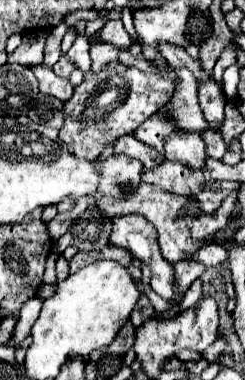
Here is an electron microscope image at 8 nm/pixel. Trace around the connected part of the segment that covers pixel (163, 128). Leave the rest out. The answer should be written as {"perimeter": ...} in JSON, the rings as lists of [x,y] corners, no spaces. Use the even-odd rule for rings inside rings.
{"perimeter":[[[160,113],[152,115],[150,119],[146,119],[138,129],[136,129],[136,139],[156,147],[160,153],[164,153],[164,137],[178,131],[176,125],[172,121],[168,121],[166,117],[162,117]]]}

